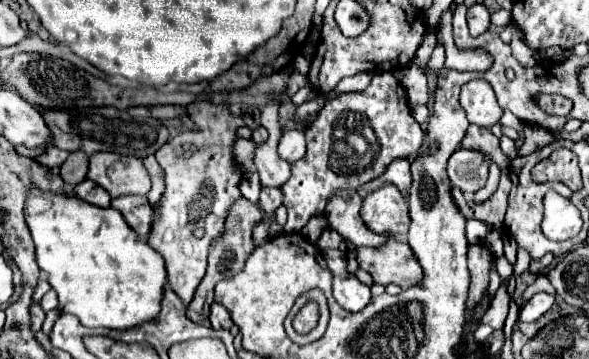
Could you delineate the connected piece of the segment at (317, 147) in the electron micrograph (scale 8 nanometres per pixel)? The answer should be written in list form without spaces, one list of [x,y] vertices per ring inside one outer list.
[[[376,73],[372,83],[364,91],[342,93],[336,99],[326,101],[318,111],[318,119],[304,131],[306,133],[306,155],[292,163],[292,177],[282,187],[284,205],[288,209],[288,221],[284,225],[286,233],[300,233],[302,227],[316,215],[324,215],[328,199],[338,189],[358,189],[360,185],[380,177],[386,171],[386,165],[396,159],[408,159],[416,155],[424,143],[424,131],[410,113],[408,97],[404,103],[404,87],[394,79],[392,73]]]

